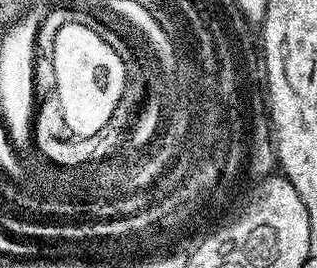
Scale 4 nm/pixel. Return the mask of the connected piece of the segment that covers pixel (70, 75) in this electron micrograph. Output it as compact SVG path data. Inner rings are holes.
M68 21L56 28L51 70L55 75L52 90L57 93L56 106L61 110L64 130L78 139L88 139L113 119L125 83L123 55L103 41L97 32L78 21Z

